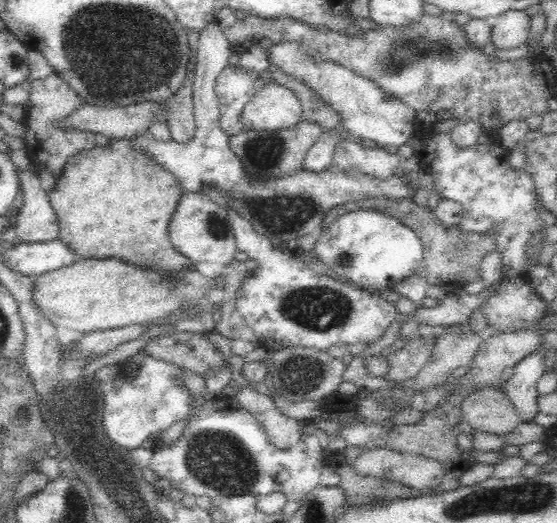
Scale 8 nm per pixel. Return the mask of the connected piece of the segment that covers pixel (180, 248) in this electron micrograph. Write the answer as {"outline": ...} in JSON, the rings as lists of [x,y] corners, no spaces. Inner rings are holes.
{"outline":[[[184,192],[184,196],[180,198],[180,204],[170,220],[168,226],[168,234],[170,234],[170,242],[172,248],[190,260],[190,264],[196,266],[196,270],[204,276],[204,278],[220,278],[222,268],[228,262],[234,262],[234,254],[238,252],[236,248],[236,236],[234,236],[234,228],[232,222],[228,220],[228,210],[218,206],[216,202],[212,202],[206,194],[194,194],[194,192]]]}

